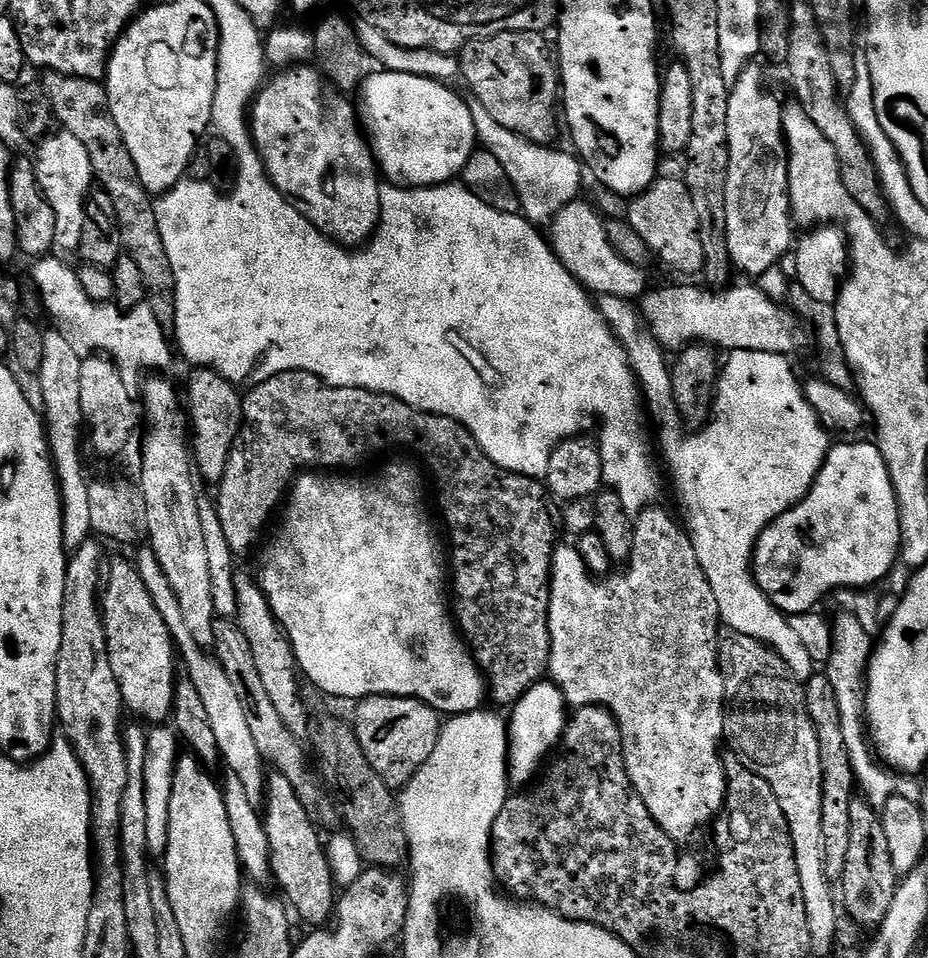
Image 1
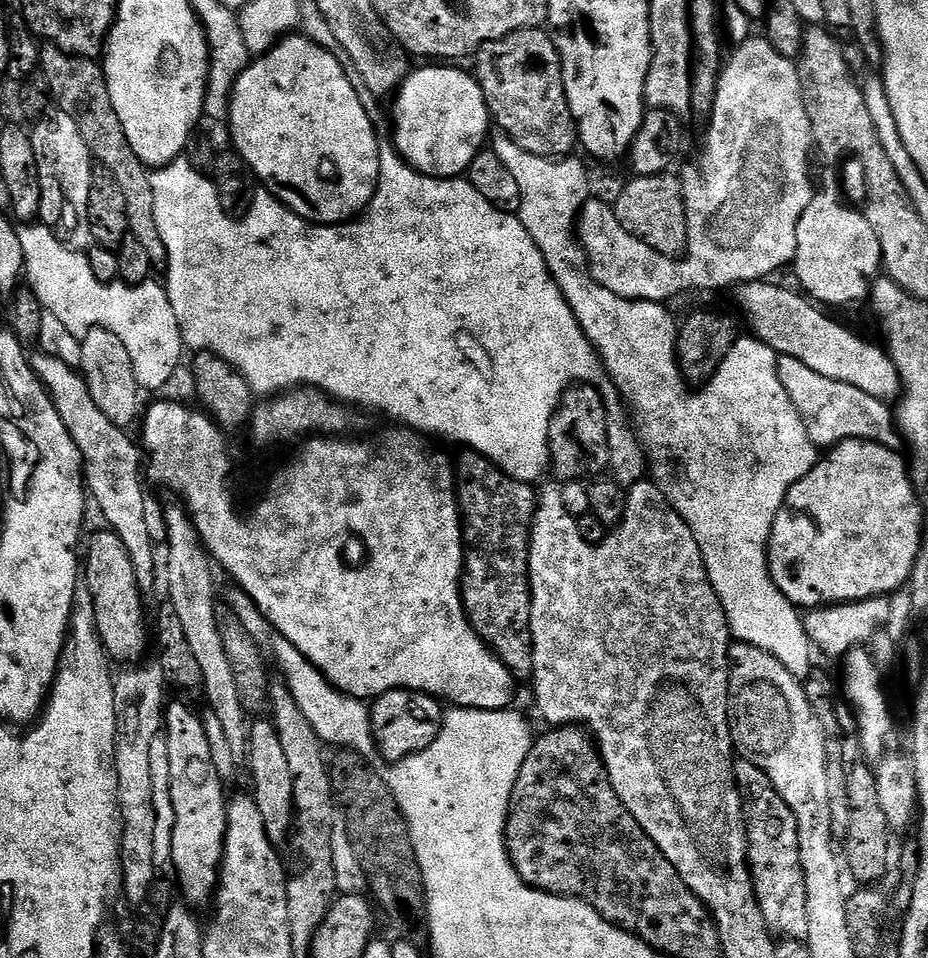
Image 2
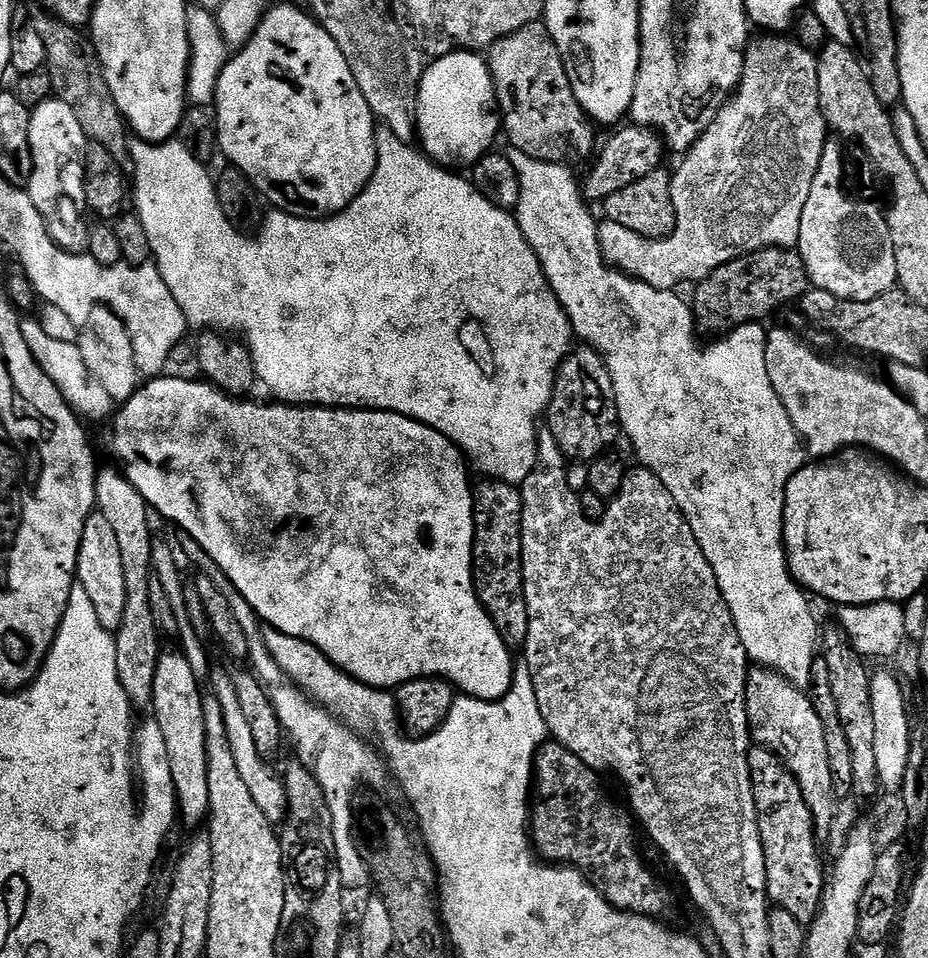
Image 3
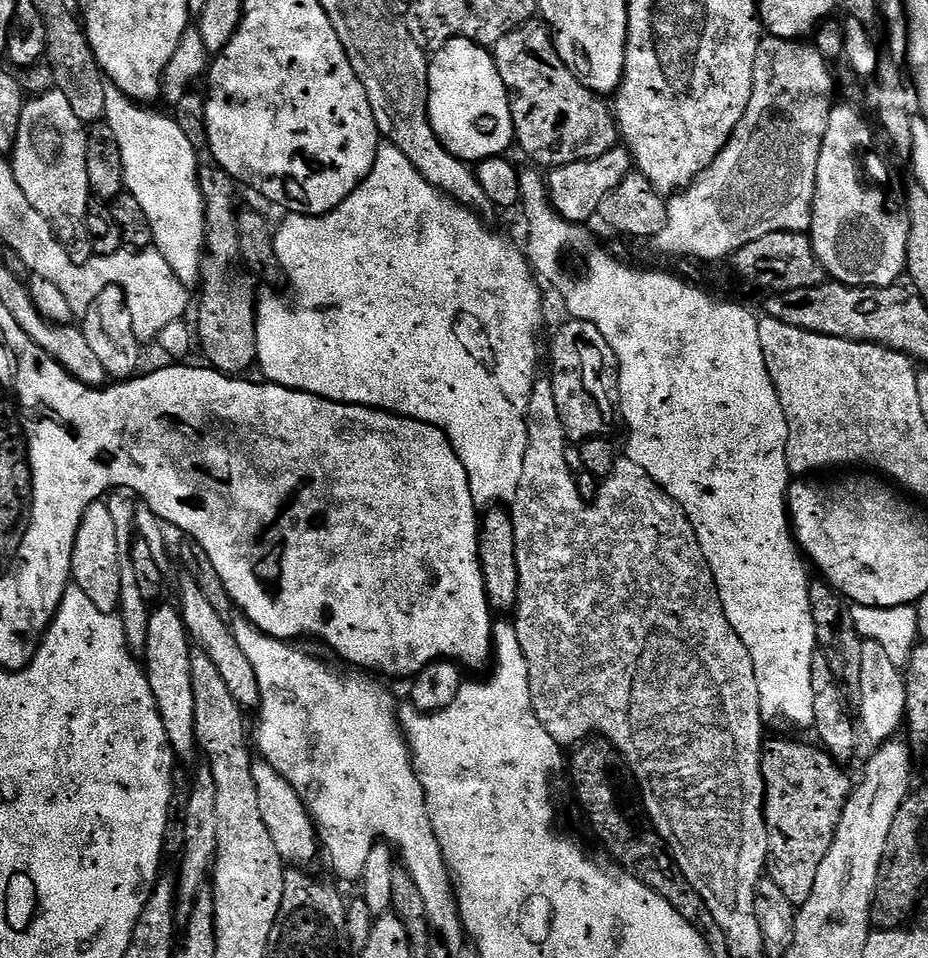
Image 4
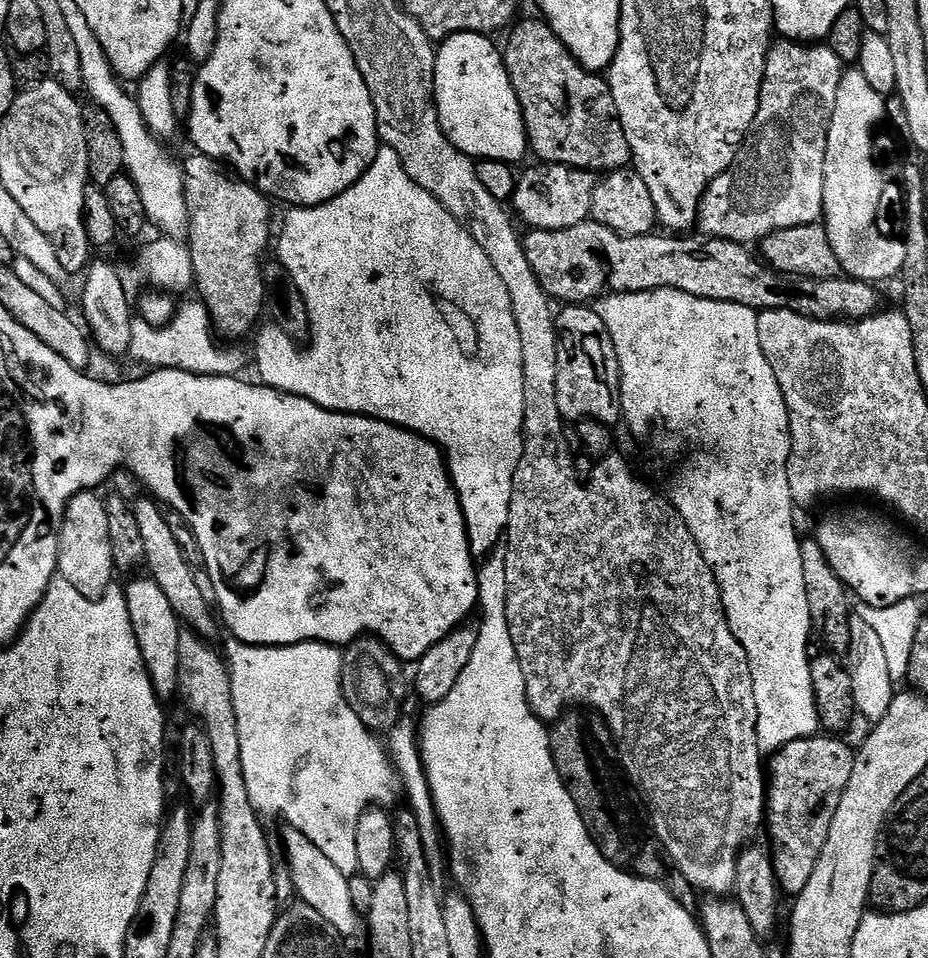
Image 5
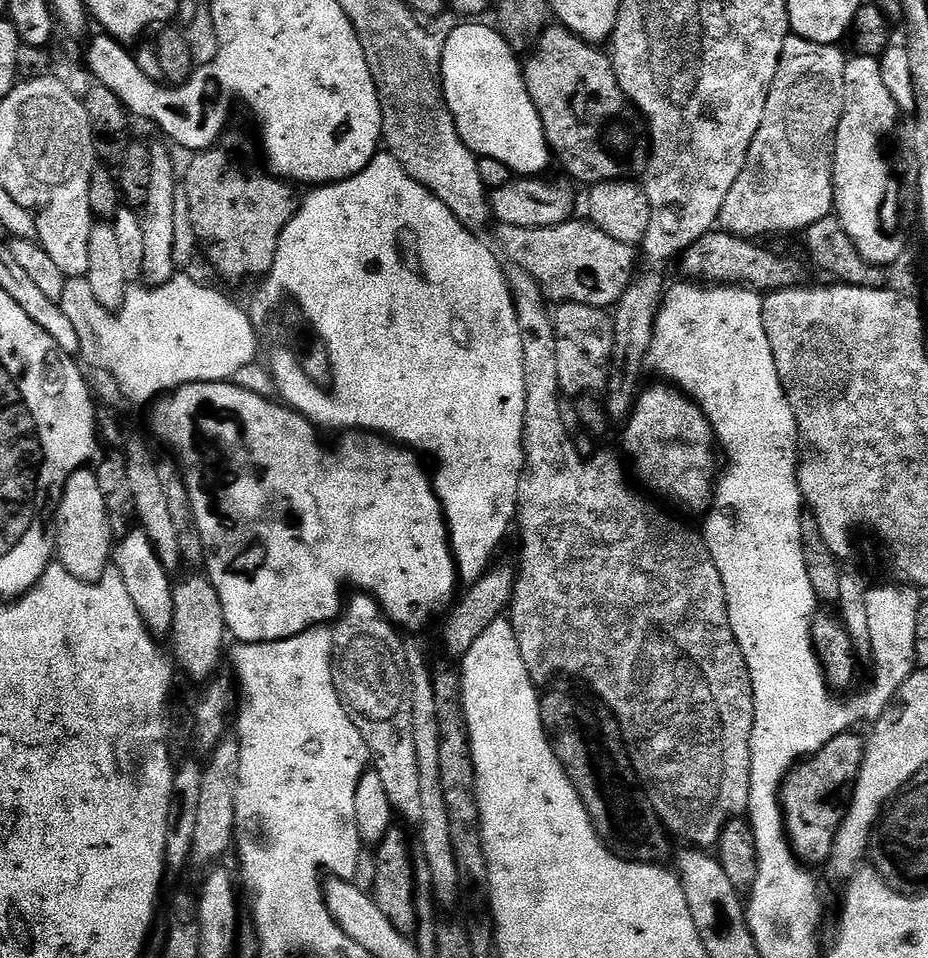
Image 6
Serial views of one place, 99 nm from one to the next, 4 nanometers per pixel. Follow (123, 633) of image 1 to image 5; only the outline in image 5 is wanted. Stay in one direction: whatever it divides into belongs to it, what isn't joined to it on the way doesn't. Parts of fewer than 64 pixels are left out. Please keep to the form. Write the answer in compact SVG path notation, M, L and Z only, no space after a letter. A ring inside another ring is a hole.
M92 490L79 492L68 504L64 521L59 526L60 549L58 550L59 579L70 582L82 598L100 600L113 587L112 574L117 571L111 557L109 519L106 516L105 497Z

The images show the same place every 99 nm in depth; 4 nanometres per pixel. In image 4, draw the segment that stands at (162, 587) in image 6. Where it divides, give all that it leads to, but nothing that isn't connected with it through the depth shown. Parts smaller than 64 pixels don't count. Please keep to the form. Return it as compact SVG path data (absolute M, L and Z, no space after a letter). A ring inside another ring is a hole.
M158 607L151 609L148 618L142 667L150 682L150 694L154 694L156 699L161 729L168 736L168 748L180 756L188 756L197 751L194 734L194 686L190 686L190 658L194 648L179 611L175 607Z

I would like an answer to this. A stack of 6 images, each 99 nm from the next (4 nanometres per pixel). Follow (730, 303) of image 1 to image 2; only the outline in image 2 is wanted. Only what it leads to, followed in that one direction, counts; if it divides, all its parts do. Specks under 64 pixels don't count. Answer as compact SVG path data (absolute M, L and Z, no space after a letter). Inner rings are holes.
M754 280L750 284L739 285L736 300L740 303L740 308L744 311L744 320L748 323L747 331L756 339L766 342L766 346L773 348L780 356L789 356L790 358L798 358L798 362L803 362L805 366L810 366L810 370L815 370L817 374L823 374L826 378L834 378L834 382L846 382L846 386L858 386L858 390L866 390L866 394L870 394L874 398L885 402L892 402L901 395L902 389L900 387L900 372L894 366L892 359L888 357L887 351L883 347L878 348L871 344L868 340L859 340L850 329L844 324L839 324L836 320L831 320L827 316L827 311L821 310L807 295L801 294L799 291L791 292L788 288L783 288L780 284L768 284L772 282L765 282L764 280Z

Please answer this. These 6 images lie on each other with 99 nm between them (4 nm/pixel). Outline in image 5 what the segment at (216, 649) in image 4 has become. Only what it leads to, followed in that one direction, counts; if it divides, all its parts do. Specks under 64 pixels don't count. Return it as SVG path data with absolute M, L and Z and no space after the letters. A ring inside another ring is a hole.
M140 498L131 505L133 513L137 516L139 533L142 534L143 549L145 550L143 567L146 569L147 575L156 580L158 586L162 586L162 594L166 594L170 606L174 606L174 614L178 614L180 621L197 636L212 642L216 636L217 613L210 601L202 598L202 590L194 578L194 570L190 570L190 562L186 558L186 554L182 550L182 546L178 546L178 542L174 538L174 530L170 530L170 522L165 509L155 499L147 499Z

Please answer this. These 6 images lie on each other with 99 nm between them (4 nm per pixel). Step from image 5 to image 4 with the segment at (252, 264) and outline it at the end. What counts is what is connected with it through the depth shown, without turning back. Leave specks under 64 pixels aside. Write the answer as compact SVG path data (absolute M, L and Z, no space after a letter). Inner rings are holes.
M215 166L201 167L198 175L200 193L204 199L204 247L202 249L203 259L200 261L200 313L196 316L196 324L194 323L194 336L198 341L198 348L204 351L204 356L208 359L205 361L217 372L236 378L247 373L244 371L251 364L253 367L257 363L256 347L258 346L258 334L256 333L258 296L252 293L252 288L248 285L249 277L245 275L238 263L240 260L240 239L236 230L236 213L238 211L236 191L238 188L232 177L227 176L224 171Z

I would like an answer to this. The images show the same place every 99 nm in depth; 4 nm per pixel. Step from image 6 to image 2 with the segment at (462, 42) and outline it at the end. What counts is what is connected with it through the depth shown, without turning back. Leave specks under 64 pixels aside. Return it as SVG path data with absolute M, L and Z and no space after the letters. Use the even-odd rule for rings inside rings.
M460 66L432 67L436 68L420 68L417 72L416 69L409 71L408 77L403 82L406 90L401 91L398 96L400 99L400 140L404 144L412 140L410 160L422 174L436 176L440 180L460 178L467 173L470 162L474 162L474 158L482 151L489 139L488 103L482 94L482 86L476 81L471 71L463 72Z

